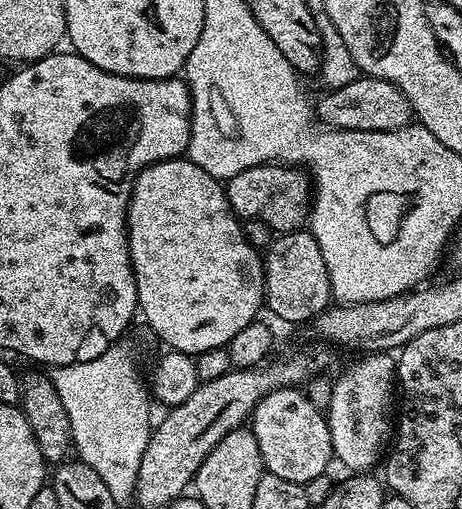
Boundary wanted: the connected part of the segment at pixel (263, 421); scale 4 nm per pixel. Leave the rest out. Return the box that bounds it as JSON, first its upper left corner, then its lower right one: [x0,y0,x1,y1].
[250,386,333,485]

